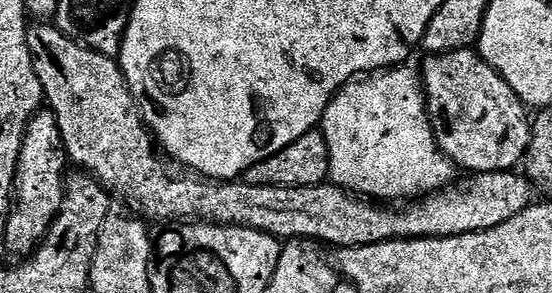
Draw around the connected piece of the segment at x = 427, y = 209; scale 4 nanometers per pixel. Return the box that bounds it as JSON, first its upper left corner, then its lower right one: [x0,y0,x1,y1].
[26,20,536,250]

